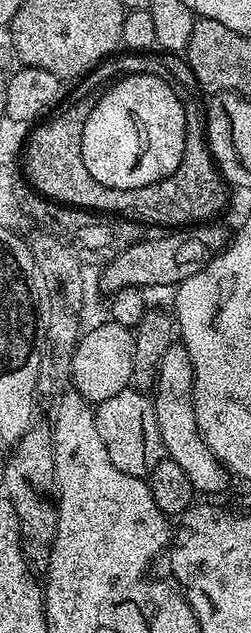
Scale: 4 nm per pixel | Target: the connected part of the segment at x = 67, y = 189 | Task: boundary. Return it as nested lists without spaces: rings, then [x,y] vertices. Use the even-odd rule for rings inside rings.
[[[91,99],[80,100],[70,105],[65,112],[58,113],[53,120],[44,120],[35,125],[38,131],[44,132],[44,156],[48,156],[48,160],[44,160],[44,172],[52,176],[52,180],[48,180],[47,199],[65,206],[91,210],[96,214],[126,216],[148,226],[161,224],[164,230],[200,226],[219,217],[216,215],[223,210],[230,188],[220,173],[216,159],[212,157],[207,131],[196,132],[196,128],[184,128],[182,158],[166,178],[141,188],[111,188],[98,182],[98,178],[86,170],[86,162],[82,158],[82,134],[92,106]],[[64,144],[68,144],[68,152],[76,148],[76,168],[56,168],[56,164],[60,164],[60,156],[64,156],[64,152],[60,152]]]

